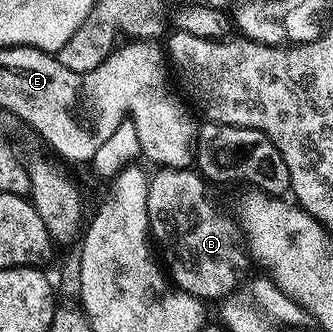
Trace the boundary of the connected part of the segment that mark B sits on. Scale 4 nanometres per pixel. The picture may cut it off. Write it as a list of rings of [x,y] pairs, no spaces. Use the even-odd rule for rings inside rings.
[[[160,167],[155,171],[149,176],[146,195],[148,228],[151,240],[164,252],[163,264],[171,280],[177,289],[185,289],[205,303],[231,297],[241,288],[240,280],[250,266],[241,222],[216,202],[208,190],[209,182],[195,168]]]

